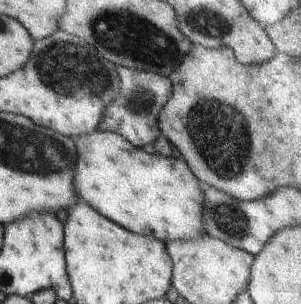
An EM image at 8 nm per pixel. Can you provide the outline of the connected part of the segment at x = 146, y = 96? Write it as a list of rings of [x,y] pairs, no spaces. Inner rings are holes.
[[[117,67],[121,87],[119,87],[116,98],[106,107],[97,129],[101,131],[112,131],[122,135],[131,145],[136,148],[145,147],[149,143],[155,143],[161,133],[159,127],[159,112],[171,99],[171,80],[163,75],[153,75],[147,71]]]

